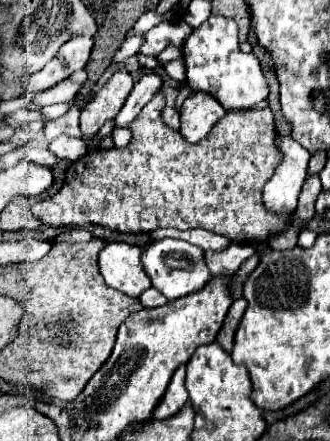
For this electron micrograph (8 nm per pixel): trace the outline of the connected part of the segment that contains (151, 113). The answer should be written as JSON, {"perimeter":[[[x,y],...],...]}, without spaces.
{"perimeter":[[[158,92],[142,112],[130,122],[132,140],[124,148],[108,150],[90,150],[80,160],[72,162],[62,188],[52,198],[36,202],[32,206],[34,216],[46,226],[62,224],[98,224],[114,232],[138,234],[154,232],[158,228],[204,228],[216,234],[222,234],[238,244],[264,244],[274,234],[286,232],[292,226],[292,214],[274,214],[264,208],[262,190],[264,184],[272,178],[276,166],[280,164],[282,152],[276,146],[276,124],[272,110],[252,108],[246,112],[226,112],[220,122],[208,132],[202,142],[190,144],[186,138],[164,124],[162,120],[164,94]]]}

